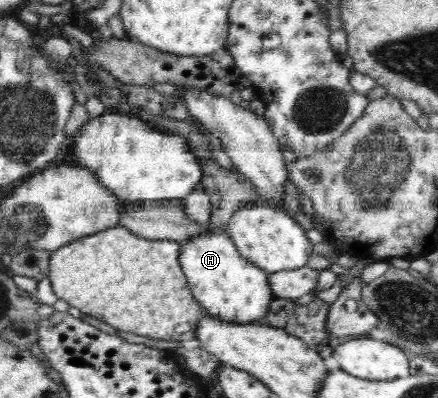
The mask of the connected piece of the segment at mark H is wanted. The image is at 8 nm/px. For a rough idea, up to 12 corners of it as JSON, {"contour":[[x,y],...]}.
{"contour":[[226,232],[180,243],[179,264],[205,313],[264,321],[269,272]]}

